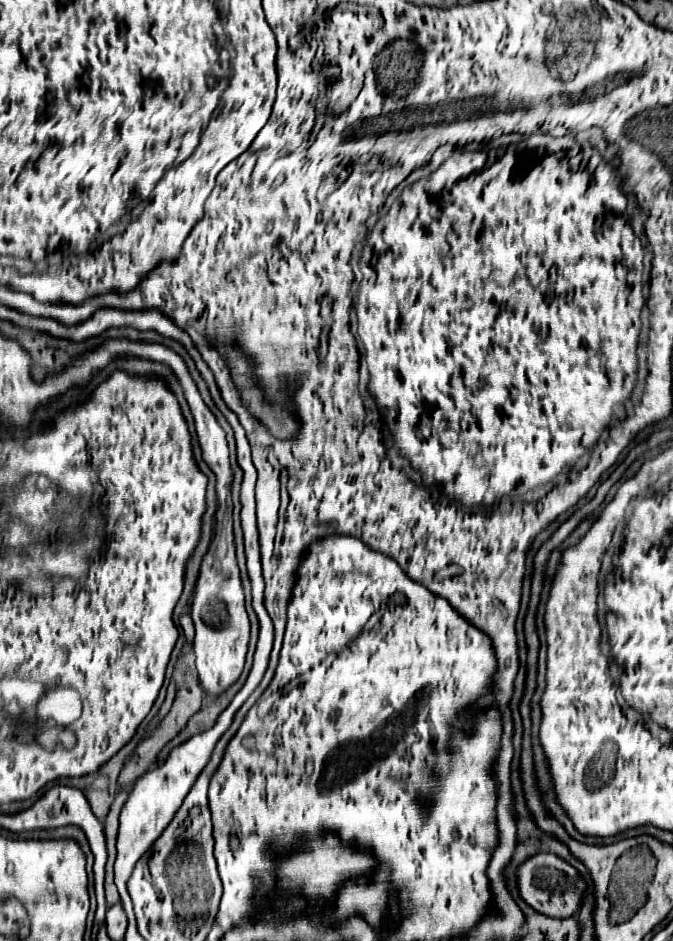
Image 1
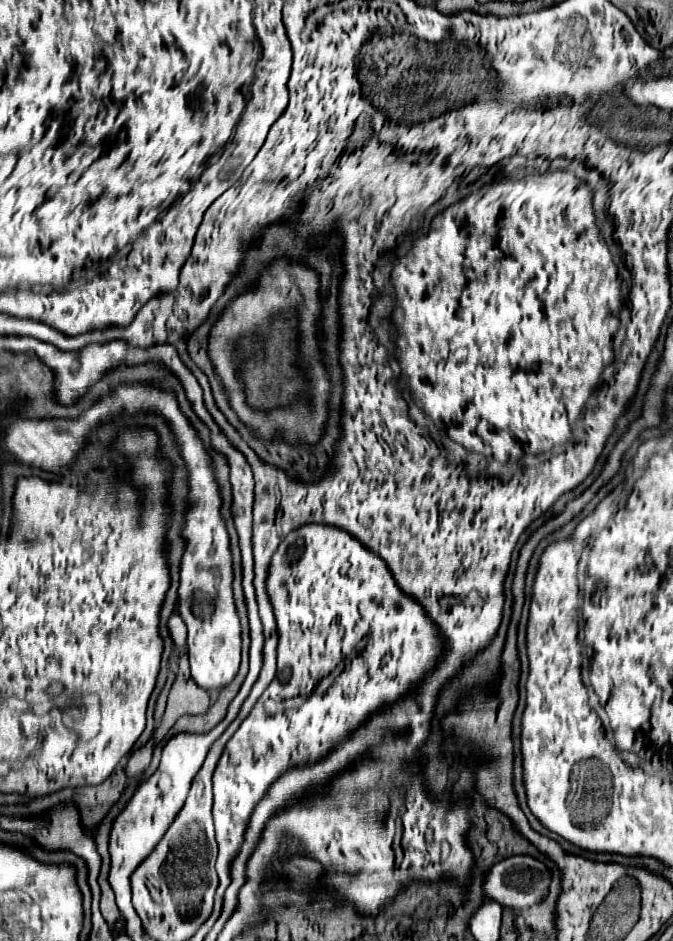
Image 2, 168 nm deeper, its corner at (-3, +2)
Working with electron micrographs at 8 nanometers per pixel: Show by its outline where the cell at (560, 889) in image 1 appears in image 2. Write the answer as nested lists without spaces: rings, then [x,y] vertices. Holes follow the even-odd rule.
[[[511,856],[497,862],[485,876],[483,894],[507,908],[527,908],[541,902],[551,886],[551,874],[543,862],[531,856]]]

